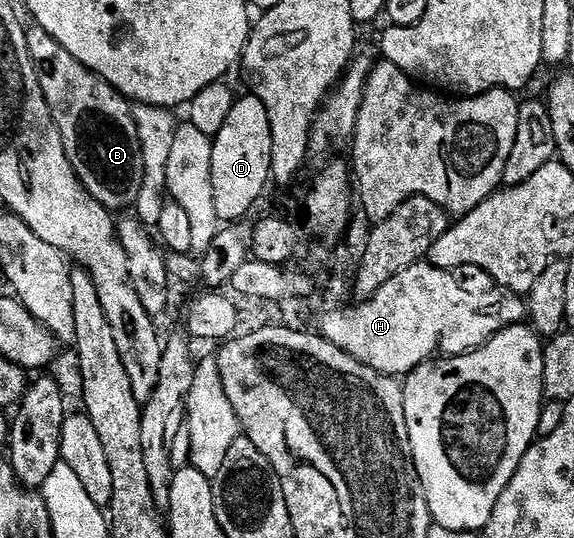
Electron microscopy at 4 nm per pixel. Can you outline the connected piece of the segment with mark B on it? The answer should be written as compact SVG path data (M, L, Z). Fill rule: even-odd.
M32 25L27 30L27 47L33 60L33 68L37 72L37 80L41 84L41 92L45 92L45 100L49 104L49 112L61 132L61 140L65 144L65 156L69 156L69 164L77 172L83 187L112 212L127 212L134 207L141 196L141 184L145 180L145 160L141 152L141 140L137 132L137 124L133 106L119 91L112 88L101 76L94 74L81 60L69 56L45 28Z

